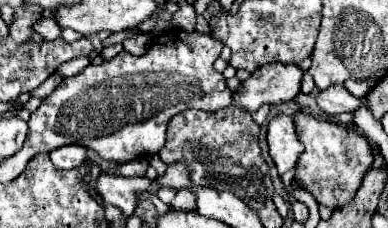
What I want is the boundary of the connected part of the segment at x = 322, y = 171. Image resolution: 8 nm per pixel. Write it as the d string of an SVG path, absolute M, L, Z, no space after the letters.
M298 112L294 120L298 126L300 142L304 144L304 152L298 160L294 178L302 182L306 190L312 192L320 204L328 208L338 208L348 204L354 198L366 172L372 168L372 150L366 138L354 132L348 132L342 126L318 120L314 116L304 116L302 112Z

